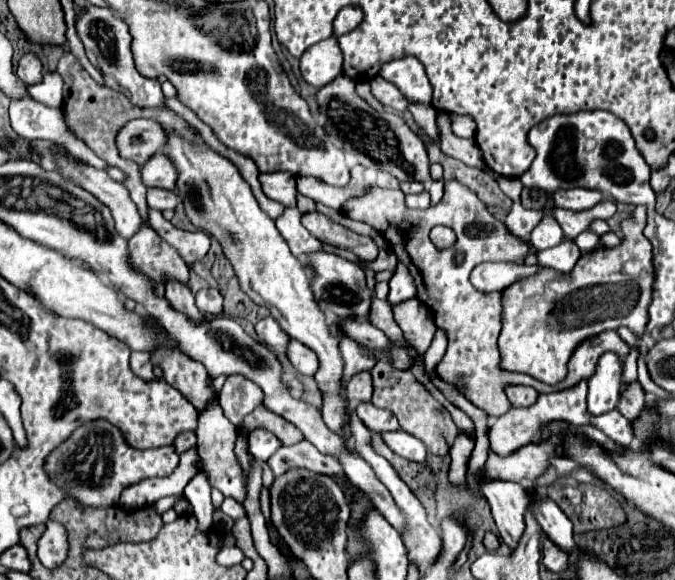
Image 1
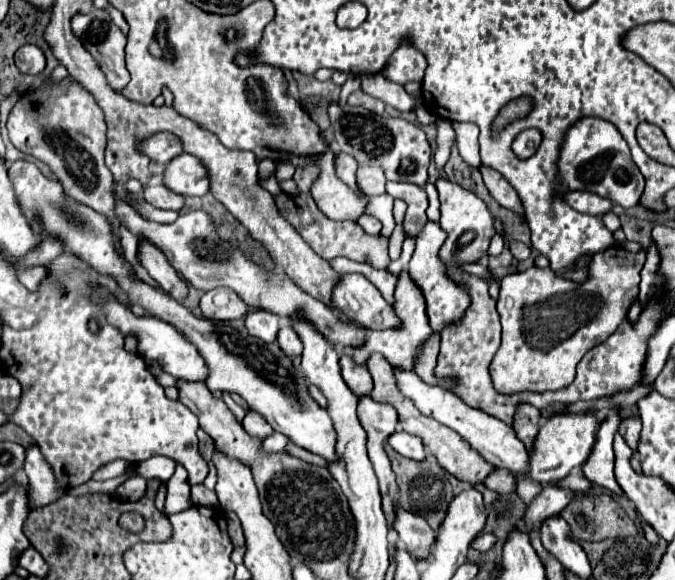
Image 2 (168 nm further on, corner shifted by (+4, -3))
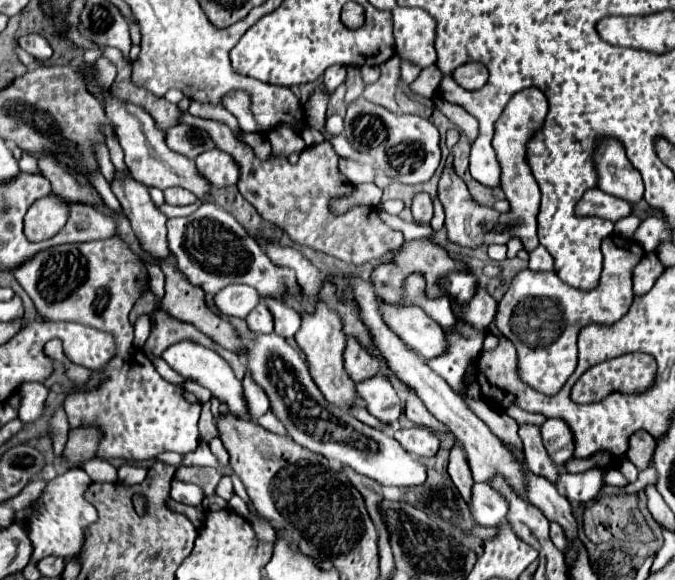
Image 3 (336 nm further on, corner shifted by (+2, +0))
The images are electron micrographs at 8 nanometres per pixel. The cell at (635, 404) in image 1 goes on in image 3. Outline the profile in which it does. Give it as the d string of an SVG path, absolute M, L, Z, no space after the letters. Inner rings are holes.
M637 431L629 439L627 457L637 465L637 469L645 469L651 463L651 453L655 449L655 439L647 431Z

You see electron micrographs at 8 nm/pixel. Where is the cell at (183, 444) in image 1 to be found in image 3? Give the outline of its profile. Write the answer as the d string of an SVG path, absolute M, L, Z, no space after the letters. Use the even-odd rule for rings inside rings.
M173 479L171 481L171 499L179 501L179 503L185 503L185 505L197 507L203 501L203 493L201 493L201 489L197 485Z

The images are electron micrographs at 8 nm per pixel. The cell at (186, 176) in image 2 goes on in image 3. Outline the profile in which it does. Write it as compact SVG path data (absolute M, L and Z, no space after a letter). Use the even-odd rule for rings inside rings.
M209 149L195 157L197 173L211 185L211 187L225 187L235 185L239 177L237 165L227 157L227 153L219 149Z

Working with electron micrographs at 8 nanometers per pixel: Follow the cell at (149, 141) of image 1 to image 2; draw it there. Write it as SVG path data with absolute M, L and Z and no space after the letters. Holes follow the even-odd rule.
M159 132L159 134L151 136L149 140L141 142L139 148L143 154L147 154L153 162L157 162L161 166L169 164L169 160L173 160L173 156L185 152L181 140L171 132Z

